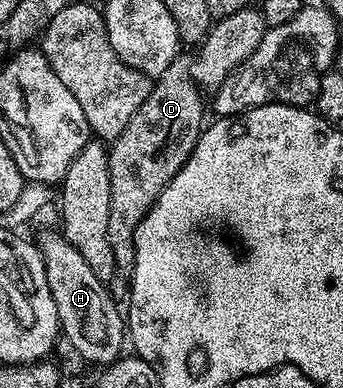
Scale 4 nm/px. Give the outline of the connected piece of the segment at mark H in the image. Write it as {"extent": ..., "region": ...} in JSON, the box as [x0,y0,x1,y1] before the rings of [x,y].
{"extent":[37,230,125,365],"region":[[[58,230],[45,232],[37,246],[43,257],[53,305],[57,305],[62,338],[67,338],[72,349],[87,363],[110,365],[116,362],[124,354],[125,319],[121,307],[119,311],[114,297],[107,292],[108,284],[100,281],[97,273],[89,269],[85,257],[81,257]]]}

